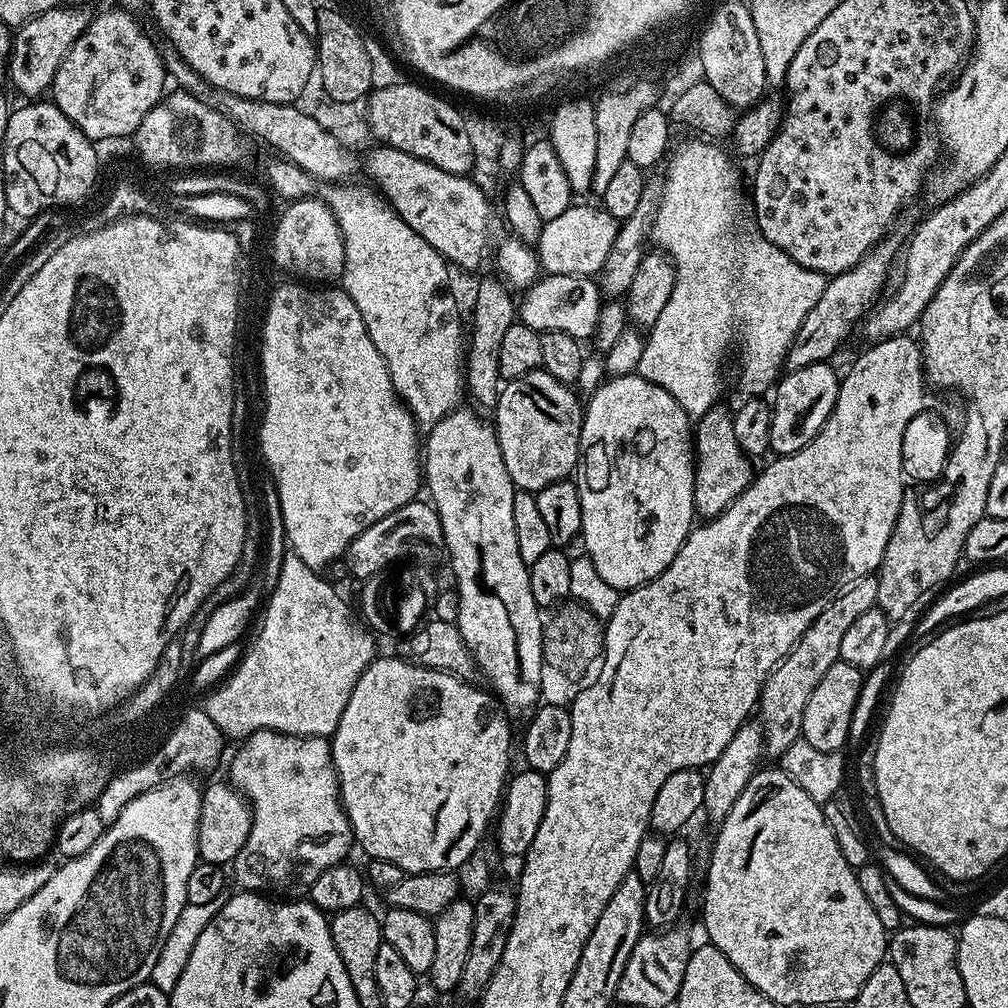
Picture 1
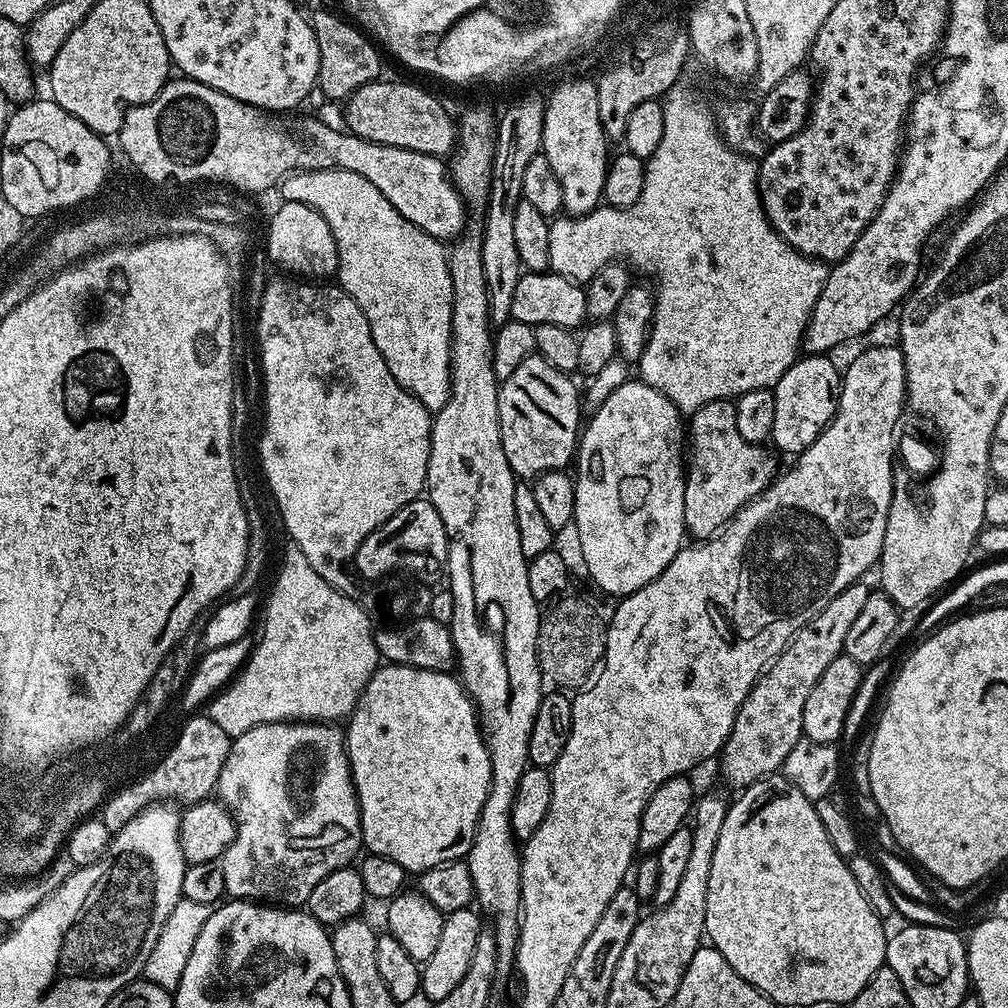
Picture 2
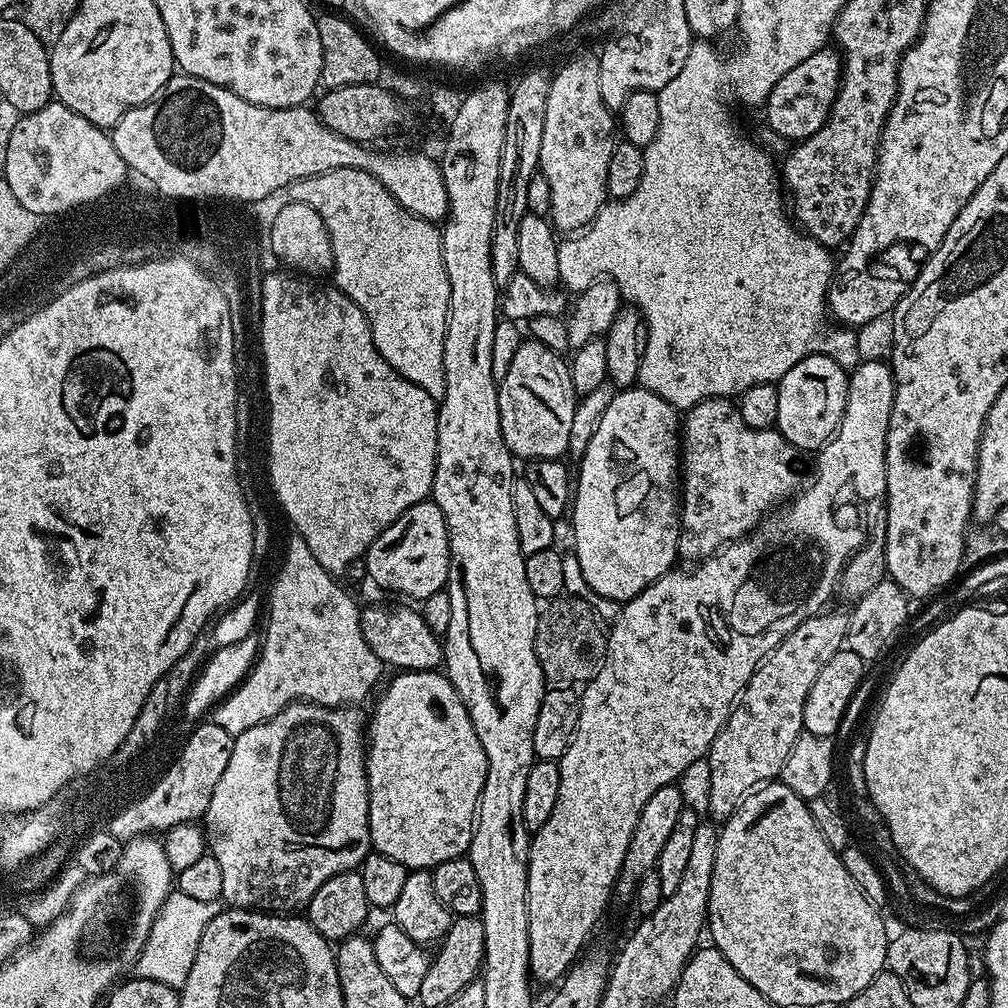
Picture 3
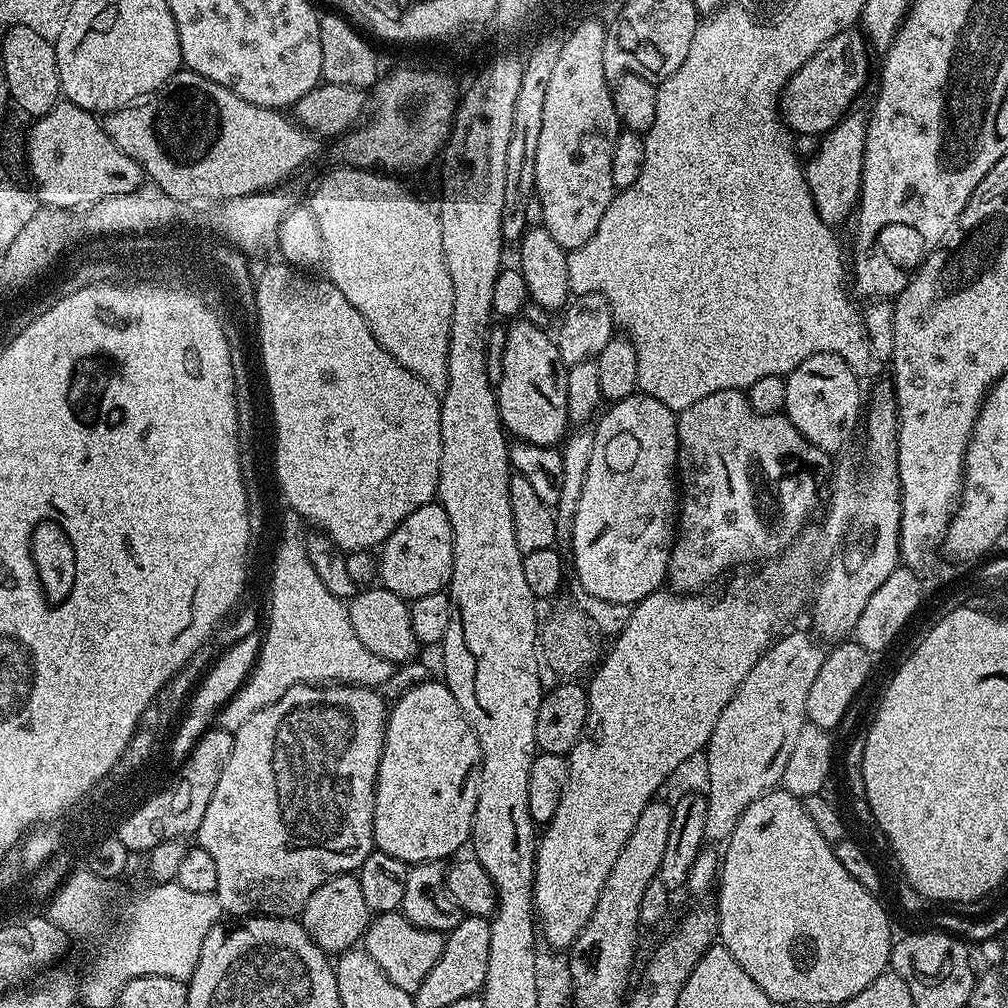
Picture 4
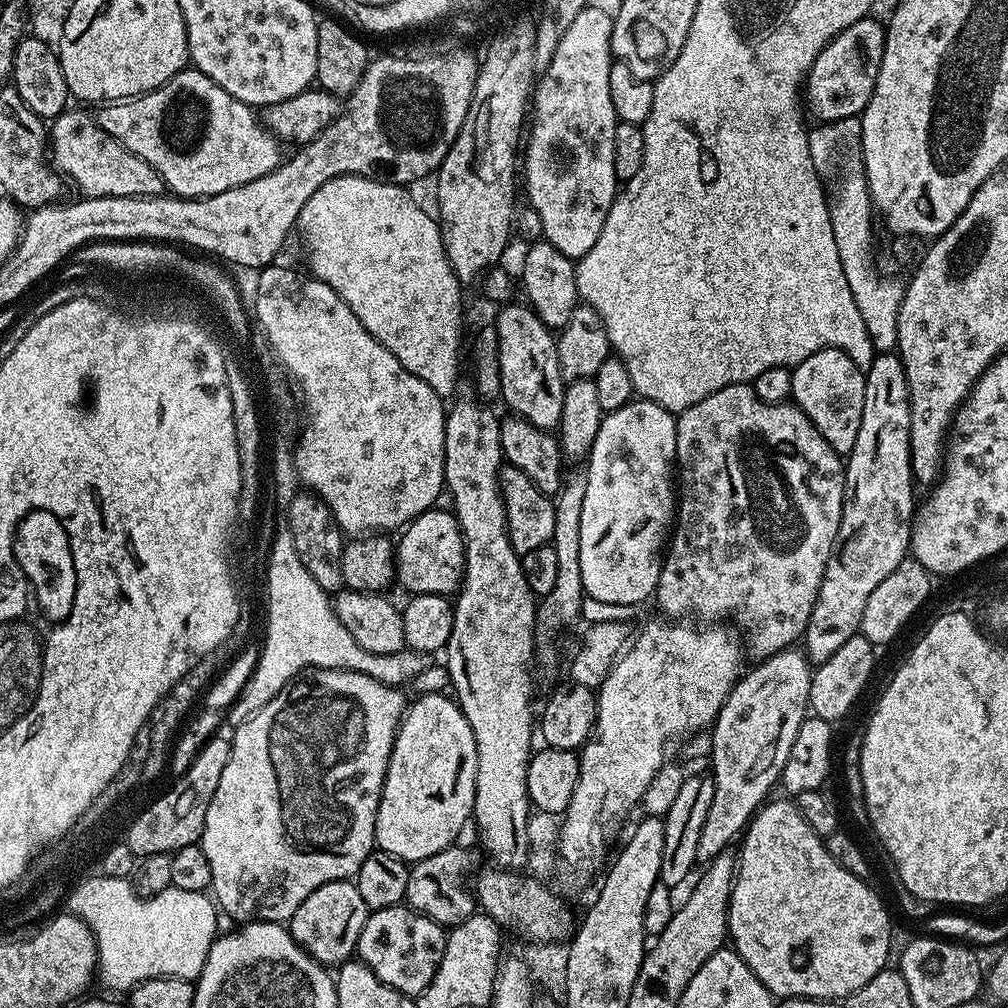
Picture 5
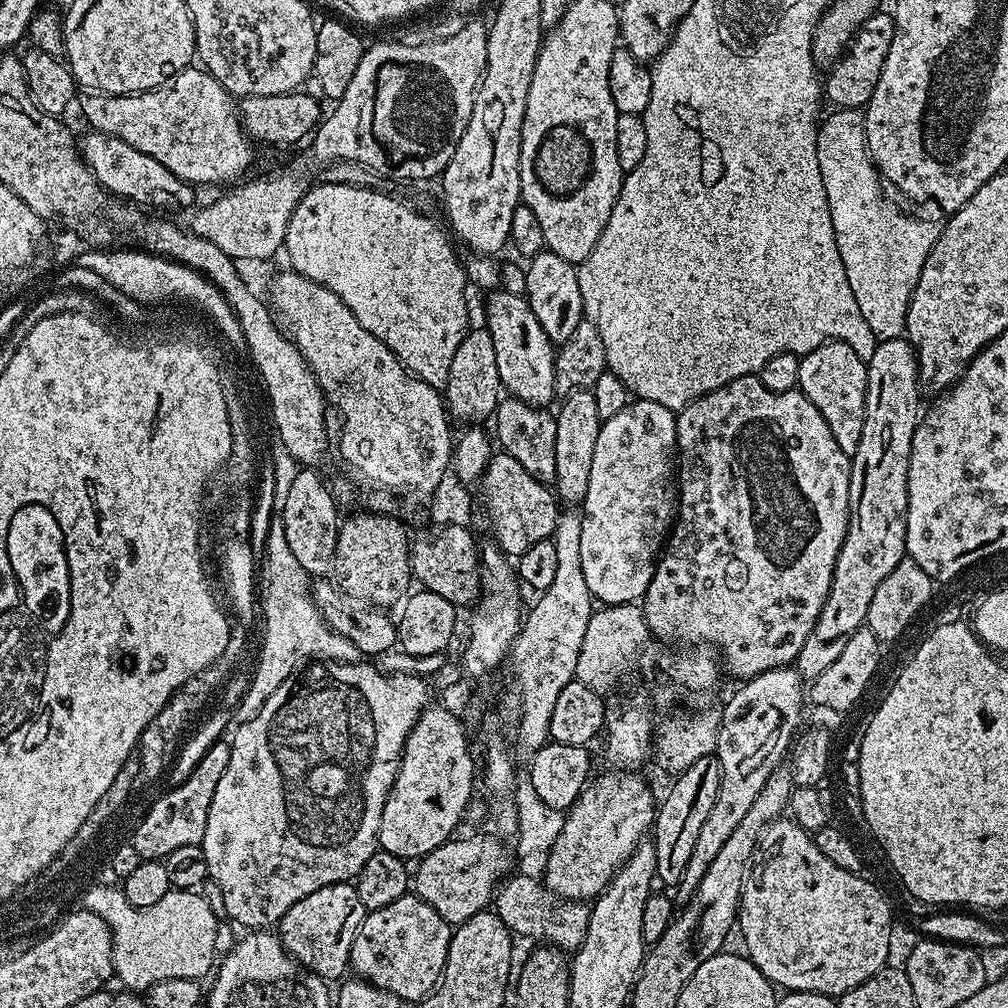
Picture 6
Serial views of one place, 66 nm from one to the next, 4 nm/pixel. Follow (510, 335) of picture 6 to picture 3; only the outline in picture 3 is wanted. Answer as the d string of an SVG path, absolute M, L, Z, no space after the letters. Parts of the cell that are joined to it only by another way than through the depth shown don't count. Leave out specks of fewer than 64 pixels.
M521 339L506 378L498 382L498 410L502 422L502 438L513 457L529 460L558 460L570 446L570 425L578 399L574 382L570 382L569 361L542 342Z

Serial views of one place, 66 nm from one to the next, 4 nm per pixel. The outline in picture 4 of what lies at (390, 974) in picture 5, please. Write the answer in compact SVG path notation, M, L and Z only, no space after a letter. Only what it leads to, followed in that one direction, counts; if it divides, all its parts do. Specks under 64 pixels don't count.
M397 910L379 913L369 923L368 930L362 937L362 947L370 954L370 958L374 958L374 962L378 962L378 966L382 966L386 978L390 978L394 986L415 994L426 974L434 970L434 962L442 958L445 939L445 933L414 926L404 917L403 912Z

